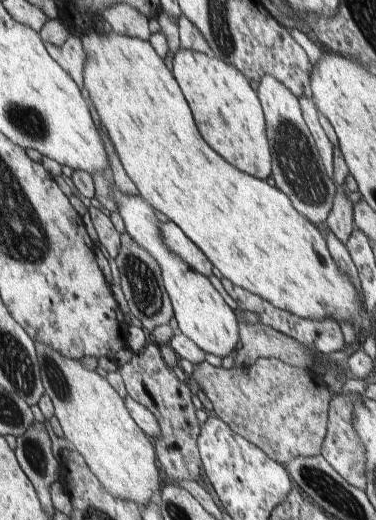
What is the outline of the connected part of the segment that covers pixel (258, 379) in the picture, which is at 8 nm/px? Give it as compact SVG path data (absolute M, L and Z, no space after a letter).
M261 358L252 366L230 369L203 362L192 364L188 378L194 388L202 389L217 416L275 461L285 465L295 458L320 453L331 395L323 383L315 383L300 367L279 358Z

